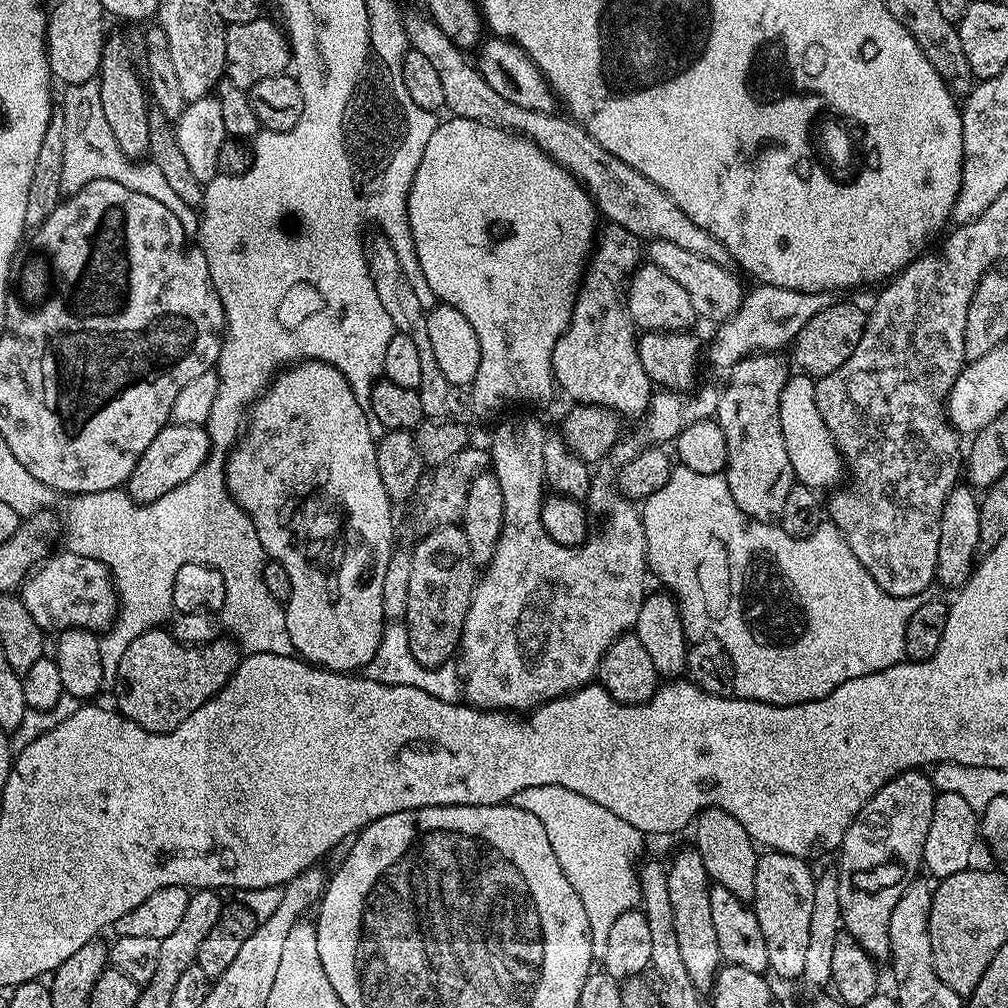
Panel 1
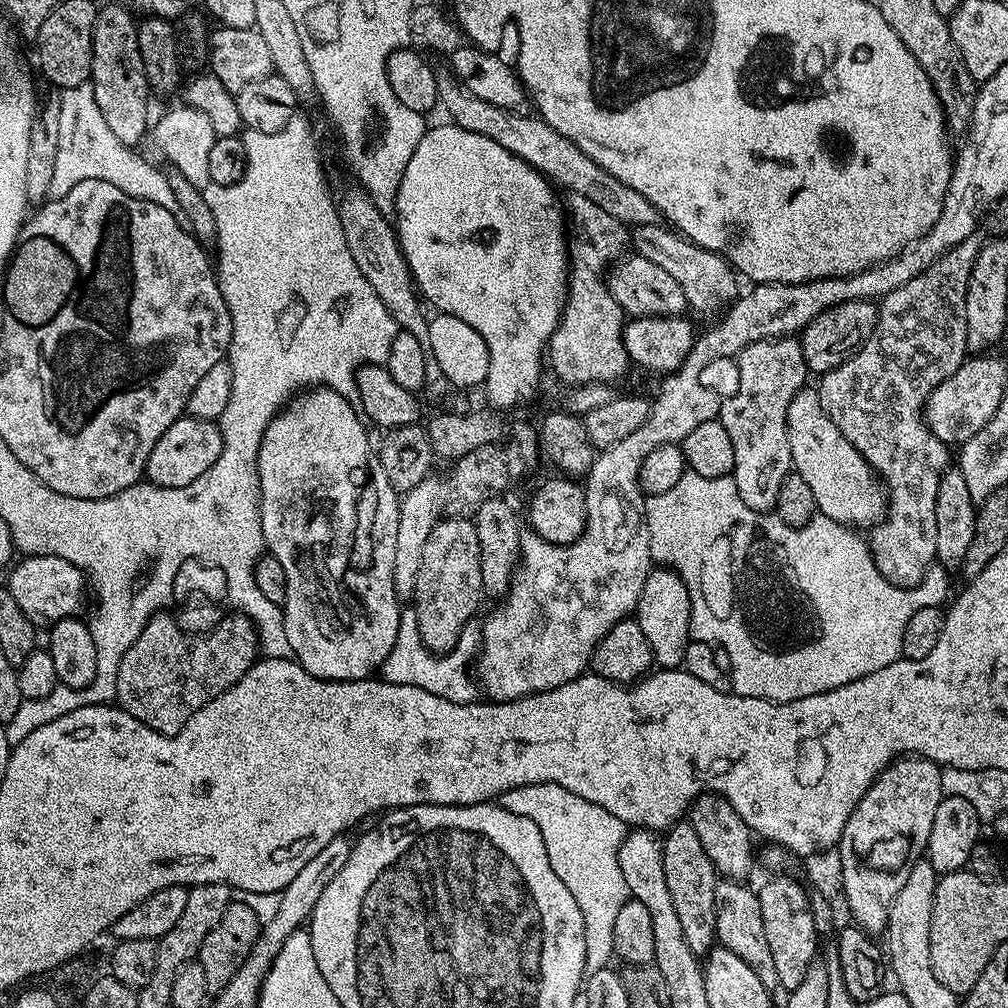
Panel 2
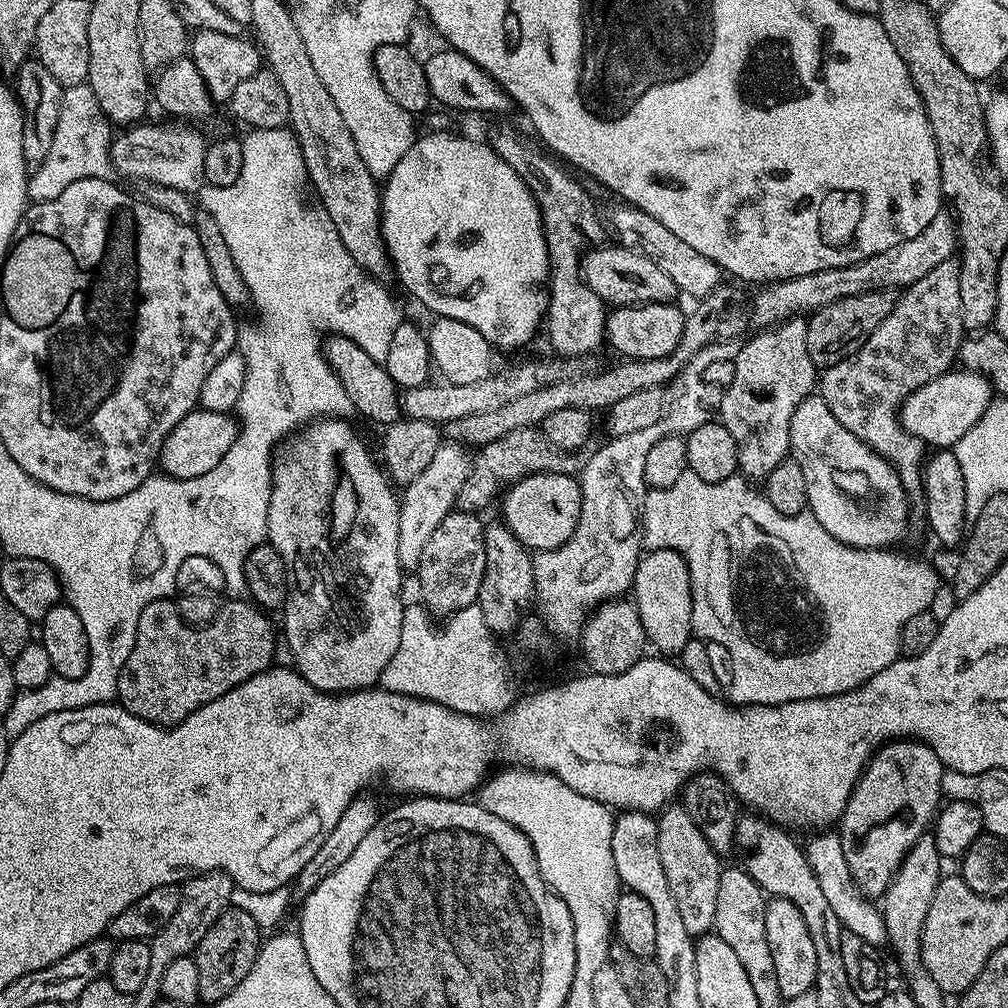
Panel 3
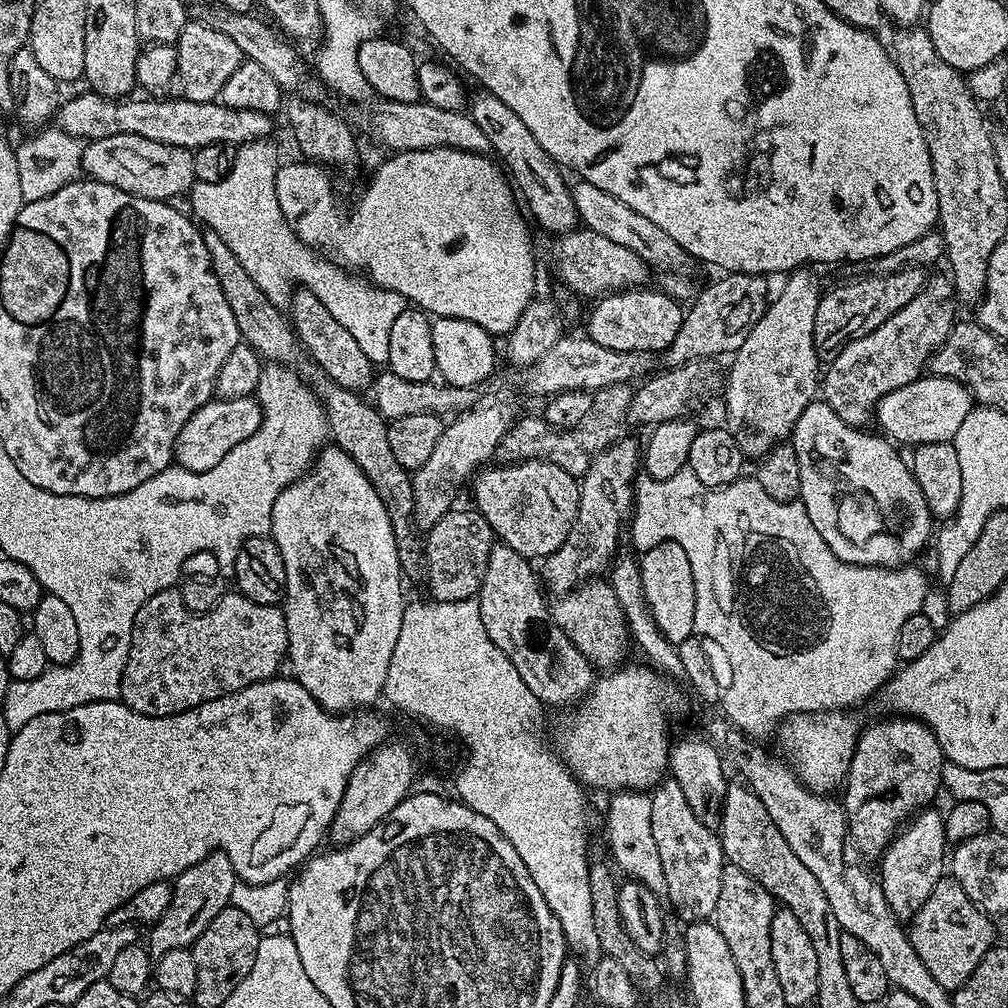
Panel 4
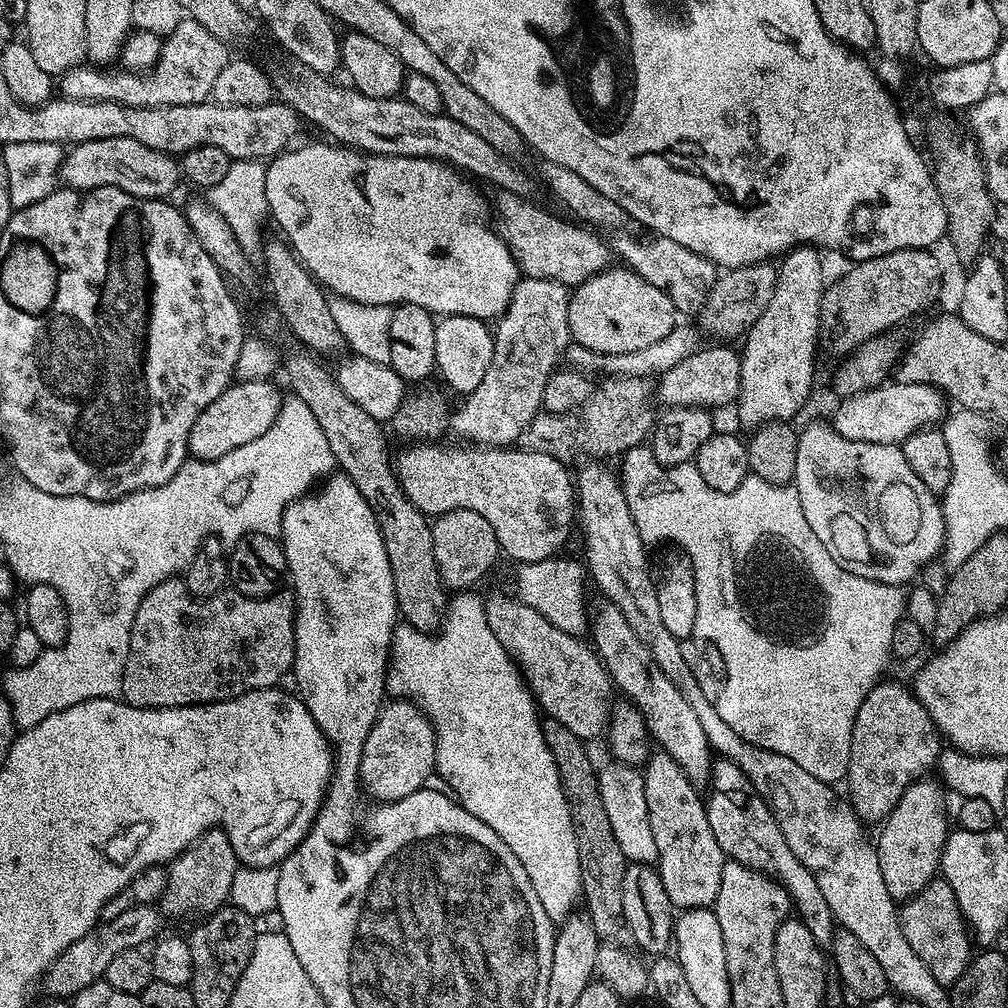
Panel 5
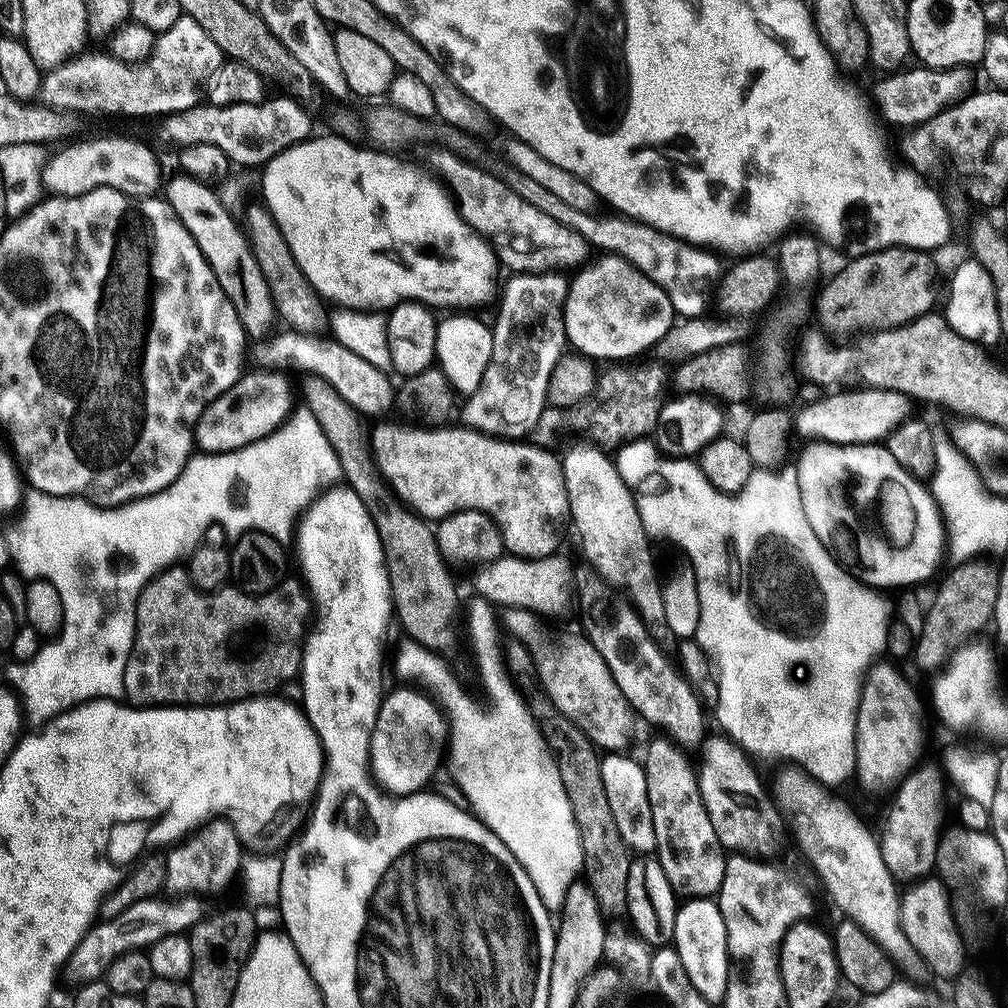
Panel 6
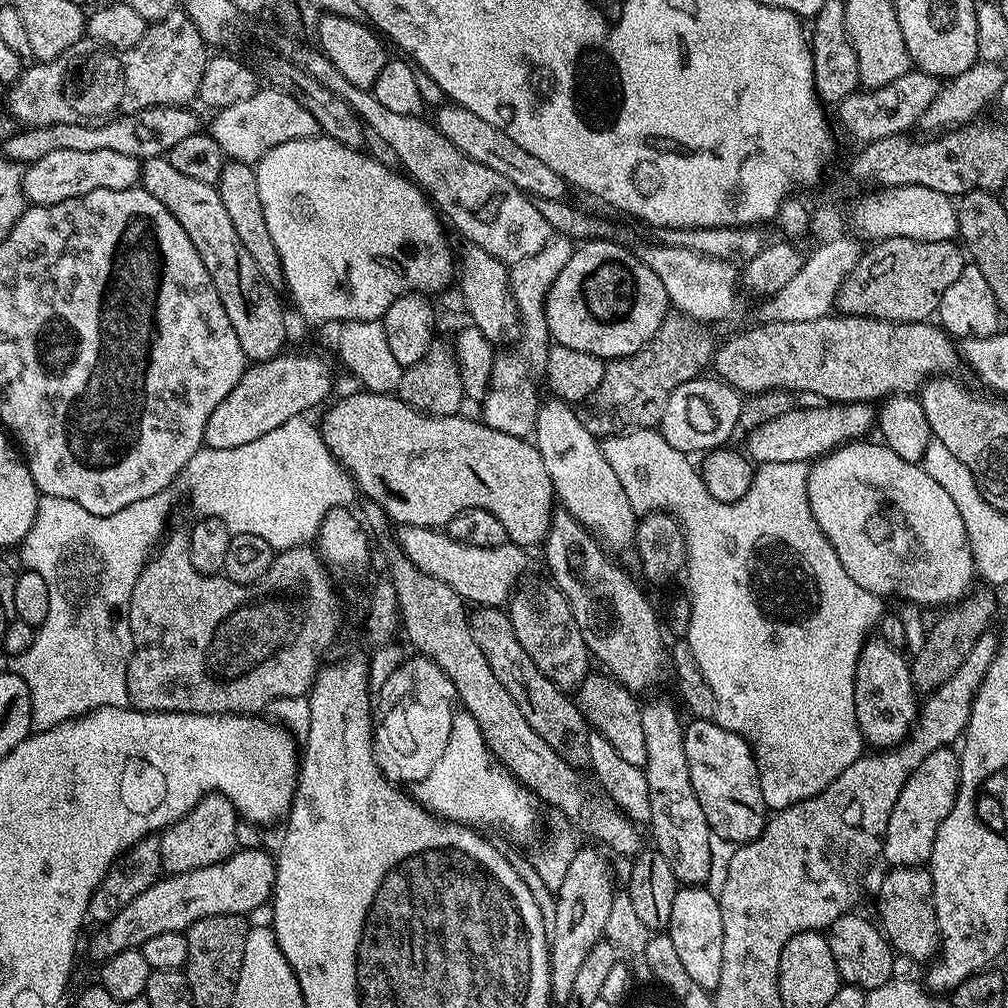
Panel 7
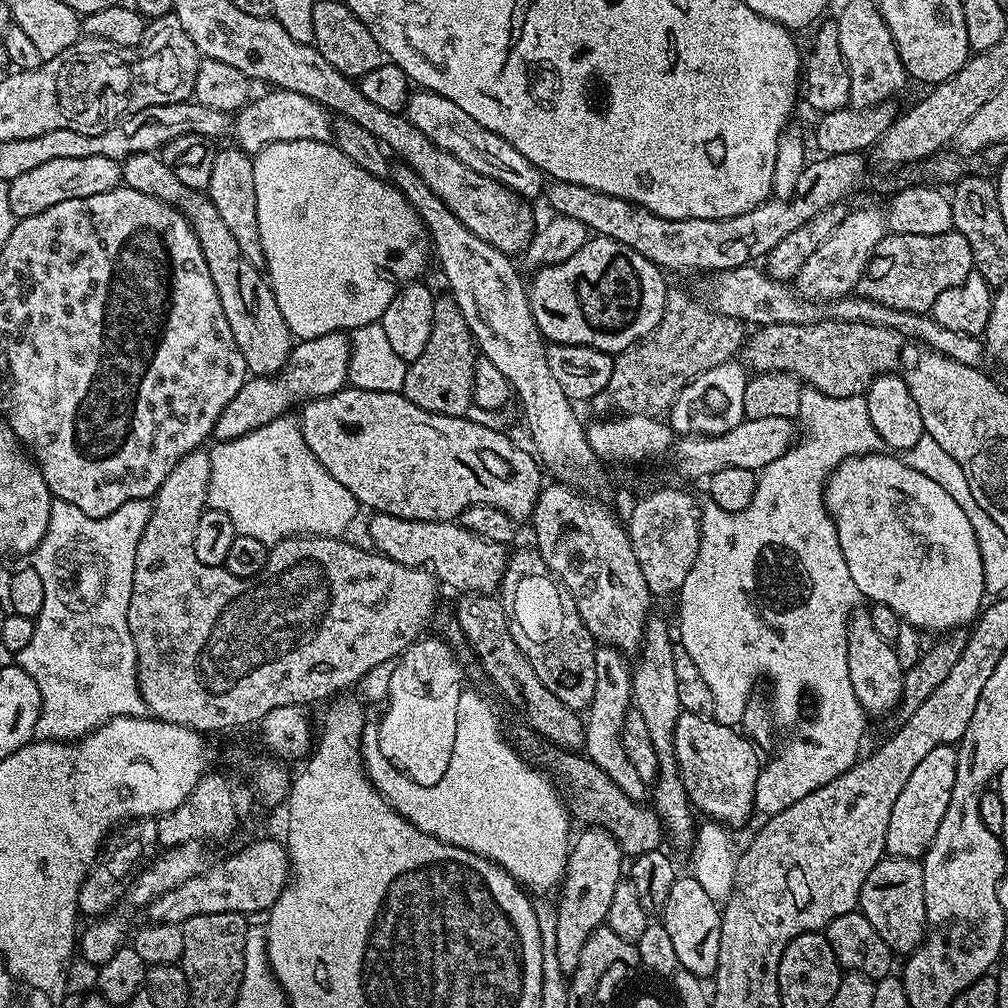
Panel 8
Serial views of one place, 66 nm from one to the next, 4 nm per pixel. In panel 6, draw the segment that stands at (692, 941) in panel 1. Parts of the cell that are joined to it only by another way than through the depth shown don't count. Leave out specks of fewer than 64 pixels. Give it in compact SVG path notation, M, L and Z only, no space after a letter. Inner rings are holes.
M656 734L642 755L646 795L650 798L650 815L654 817L654 855L662 870L666 870L677 897L712 898L722 886L726 850L718 842L718 834L714 834L710 814L706 814L697 769L685 756L685 749L664 734Z

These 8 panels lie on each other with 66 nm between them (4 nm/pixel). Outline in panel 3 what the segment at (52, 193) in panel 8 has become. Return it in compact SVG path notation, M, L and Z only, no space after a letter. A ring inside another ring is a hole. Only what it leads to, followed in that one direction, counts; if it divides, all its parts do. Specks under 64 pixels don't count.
M137 123L115 137L110 149L110 164L120 176L128 180L145 180L145 185L173 188L189 194L205 187L203 140L192 128L167 128L164 124Z

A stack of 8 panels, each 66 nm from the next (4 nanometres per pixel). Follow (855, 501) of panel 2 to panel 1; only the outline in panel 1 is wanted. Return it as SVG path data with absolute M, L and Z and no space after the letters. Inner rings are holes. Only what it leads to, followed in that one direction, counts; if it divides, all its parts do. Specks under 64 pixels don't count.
M803 374L789 375L786 386L782 386L778 418L782 422L782 438L786 442L786 454L790 454L793 477L808 488L835 489L839 485L836 483L845 479L846 465L826 422L822 422L822 414L818 414L816 380L813 377Z

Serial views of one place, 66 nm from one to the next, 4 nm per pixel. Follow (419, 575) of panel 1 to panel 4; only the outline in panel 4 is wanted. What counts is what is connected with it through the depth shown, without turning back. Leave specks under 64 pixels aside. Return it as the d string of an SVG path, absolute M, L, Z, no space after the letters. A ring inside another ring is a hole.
M475 510L447 512L432 528L427 529L426 539L423 541L424 568L428 572L428 588L432 591L431 599L442 602L458 602L479 597L482 578L486 578L486 562L490 562L490 550L494 543L494 533L490 522L486 522L484 515Z

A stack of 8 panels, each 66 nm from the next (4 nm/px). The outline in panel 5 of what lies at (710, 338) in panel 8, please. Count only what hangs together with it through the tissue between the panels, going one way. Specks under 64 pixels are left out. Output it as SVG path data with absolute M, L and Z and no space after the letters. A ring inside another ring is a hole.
M613 376L601 379L599 382L601 384L598 384L598 387L593 391L587 406L571 416L559 416L543 410L537 412L534 418L530 418L526 430L522 430L518 441L519 447L525 452L550 454L550 458L560 460L566 466L572 466L575 460L600 462L596 460L608 460L611 456L620 458L631 448L641 447L649 439L654 427L654 415L652 416L652 408L648 405L648 396L650 400L649 381L626 378L625 376Z

